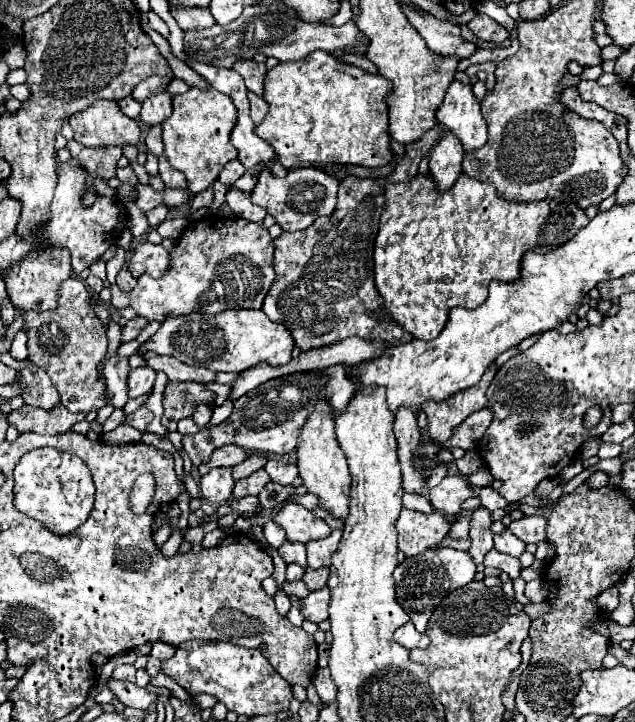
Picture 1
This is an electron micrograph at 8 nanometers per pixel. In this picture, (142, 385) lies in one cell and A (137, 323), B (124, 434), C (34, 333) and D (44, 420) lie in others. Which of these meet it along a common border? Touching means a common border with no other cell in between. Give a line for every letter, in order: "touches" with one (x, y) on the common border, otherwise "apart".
A: apart
B: apart
C: apart
D: apart

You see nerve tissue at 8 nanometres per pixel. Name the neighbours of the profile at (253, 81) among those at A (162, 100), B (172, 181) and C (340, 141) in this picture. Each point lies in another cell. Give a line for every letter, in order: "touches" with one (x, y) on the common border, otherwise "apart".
A: apart
B: apart
C: touches (264, 83)

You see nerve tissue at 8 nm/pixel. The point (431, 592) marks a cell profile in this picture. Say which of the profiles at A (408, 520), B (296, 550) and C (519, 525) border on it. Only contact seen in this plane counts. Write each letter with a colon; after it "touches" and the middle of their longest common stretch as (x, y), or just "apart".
A: touches (422, 552)
B: apart
C: apart

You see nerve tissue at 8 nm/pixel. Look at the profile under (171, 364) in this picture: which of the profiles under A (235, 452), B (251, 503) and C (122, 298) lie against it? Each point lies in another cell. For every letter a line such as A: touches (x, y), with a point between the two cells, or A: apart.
A: apart
B: apart
C: apart

